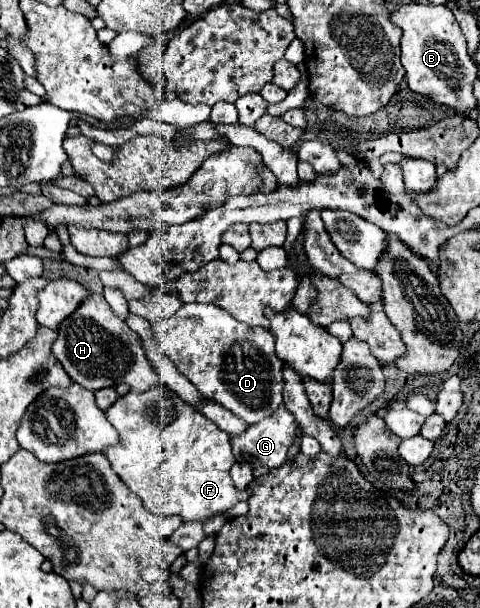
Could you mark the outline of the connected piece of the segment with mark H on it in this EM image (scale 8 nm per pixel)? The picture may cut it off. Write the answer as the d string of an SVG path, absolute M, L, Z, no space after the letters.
M90 293L82 307L78 307L74 315L62 321L52 351L70 375L70 379L88 391L126 383L130 385L130 389L142 393L160 383L158 373L152 369L150 361L142 351L140 337L112 313L102 293Z

